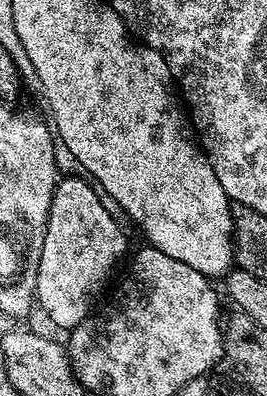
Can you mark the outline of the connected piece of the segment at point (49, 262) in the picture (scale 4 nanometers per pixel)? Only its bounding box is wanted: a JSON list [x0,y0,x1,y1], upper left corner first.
[35,177,127,331]

